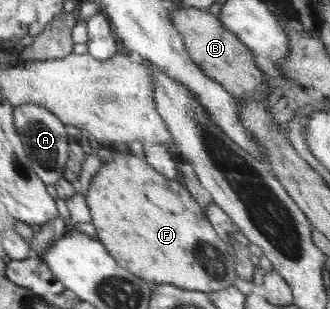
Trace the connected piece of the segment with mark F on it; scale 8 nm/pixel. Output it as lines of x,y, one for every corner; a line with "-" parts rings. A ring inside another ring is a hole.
118,153
92,177
85,199
98,239
110,247
110,255
123,268
142,279
206,293
232,286
238,277
234,273
236,257
228,253
228,245
218,239
202,209
180,183
172,181
170,191
170,179
146,165
144,159
-
128,163
142,163
136,167
140,171
132,171

